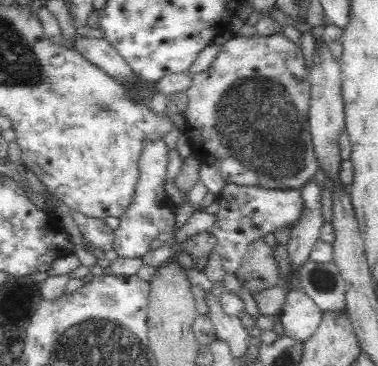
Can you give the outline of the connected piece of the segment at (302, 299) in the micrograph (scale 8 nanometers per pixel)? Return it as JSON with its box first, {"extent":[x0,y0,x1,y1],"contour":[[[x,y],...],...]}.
{"extent":[278,288,321,342],"contour":[[[299,288],[289,290],[278,316],[285,335],[305,342],[320,325],[321,313],[315,301]]]}

